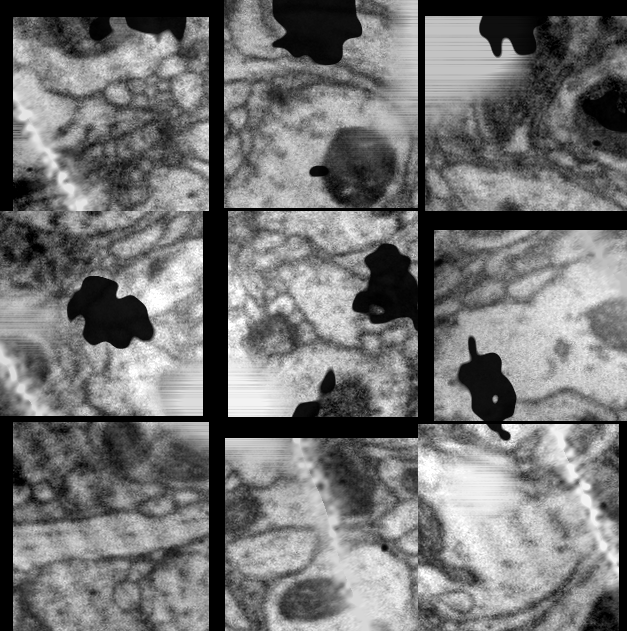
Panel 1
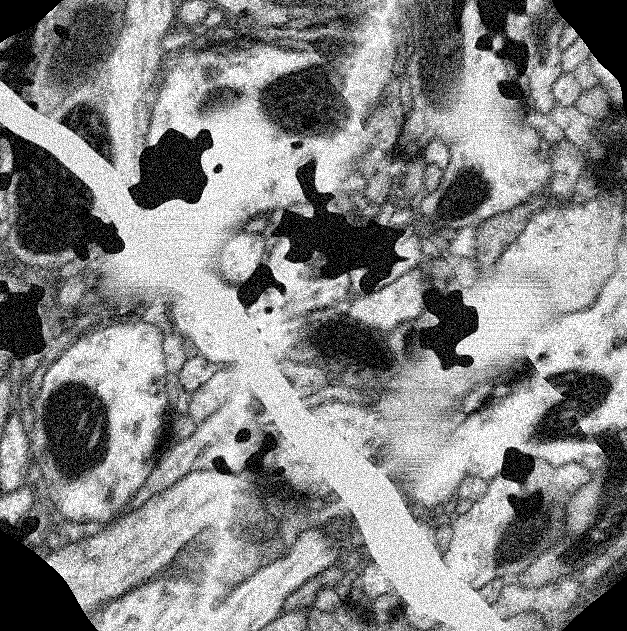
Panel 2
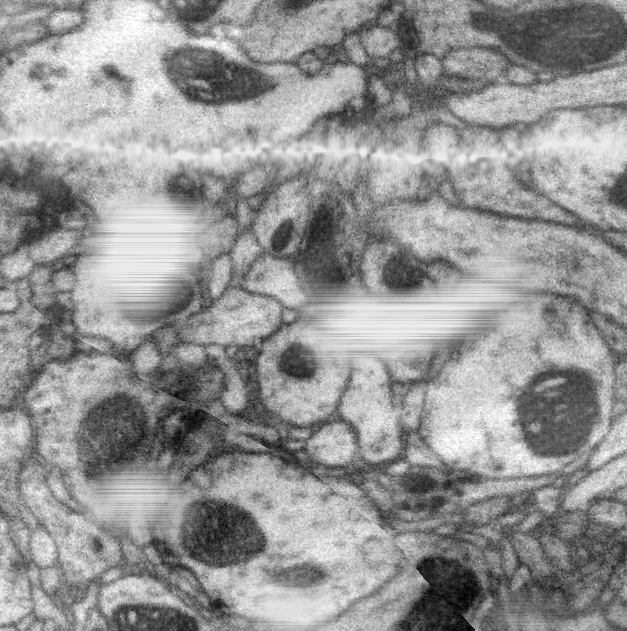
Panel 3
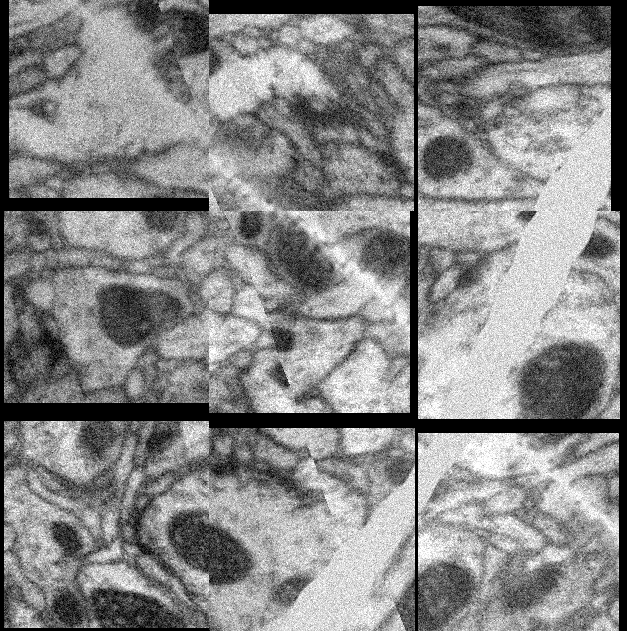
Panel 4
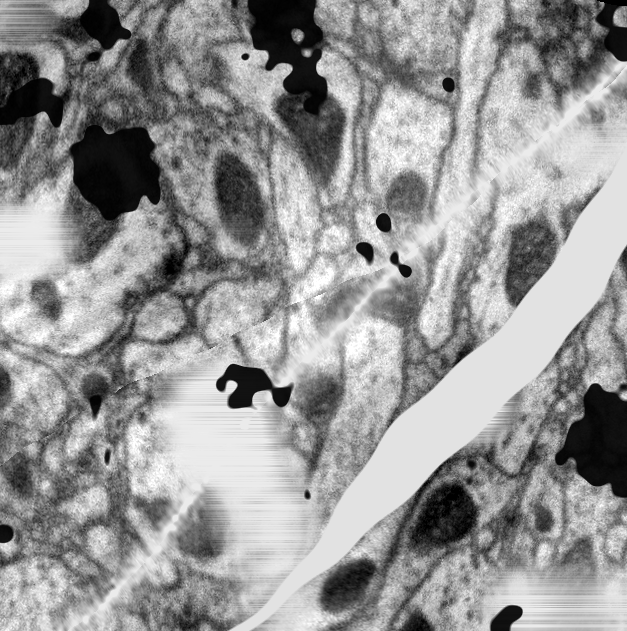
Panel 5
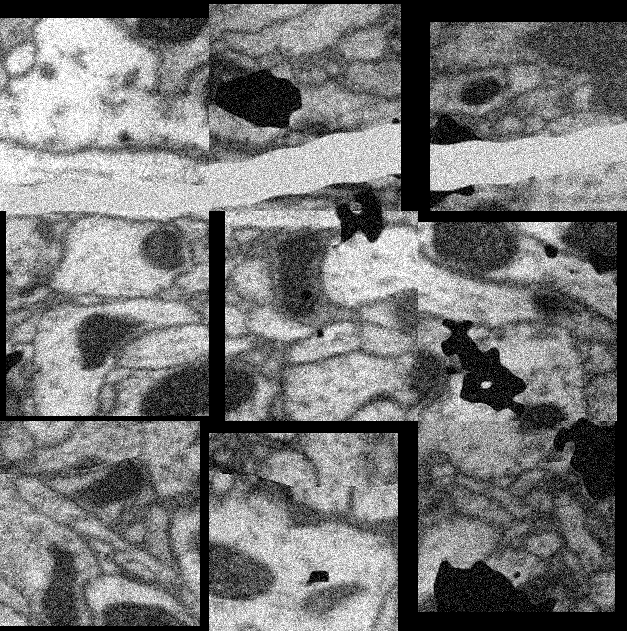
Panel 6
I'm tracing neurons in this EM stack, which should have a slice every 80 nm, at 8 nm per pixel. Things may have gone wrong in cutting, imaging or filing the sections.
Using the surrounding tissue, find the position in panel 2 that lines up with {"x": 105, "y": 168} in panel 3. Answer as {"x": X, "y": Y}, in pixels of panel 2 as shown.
{"x": 595, "y": 249}

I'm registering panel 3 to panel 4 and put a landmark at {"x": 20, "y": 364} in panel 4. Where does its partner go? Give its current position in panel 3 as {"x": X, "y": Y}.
{"x": 34, "y": 359}

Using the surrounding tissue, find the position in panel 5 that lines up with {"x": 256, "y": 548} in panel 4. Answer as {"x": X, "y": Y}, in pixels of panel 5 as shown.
{"x": 96, "y": 260}

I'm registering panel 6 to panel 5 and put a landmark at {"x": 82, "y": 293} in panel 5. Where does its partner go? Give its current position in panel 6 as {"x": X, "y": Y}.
{"x": 303, "y": 569}

